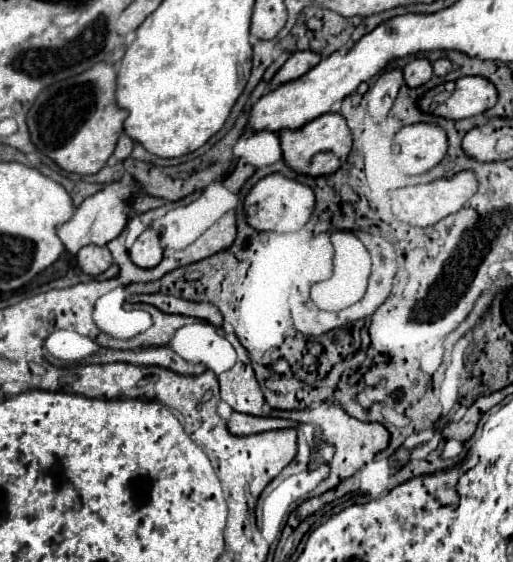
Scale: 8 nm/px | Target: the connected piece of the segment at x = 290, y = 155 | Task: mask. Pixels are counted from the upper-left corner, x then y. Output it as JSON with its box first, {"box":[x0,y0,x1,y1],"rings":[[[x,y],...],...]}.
{"box":[280,114,352,176],"rings":[[[322,114],[320,118],[308,122],[306,126],[298,130],[282,130],[280,132],[284,162],[306,176],[328,176],[334,174],[342,162],[348,158],[348,152],[352,150],[352,136],[346,126],[346,120],[340,114]]]}

